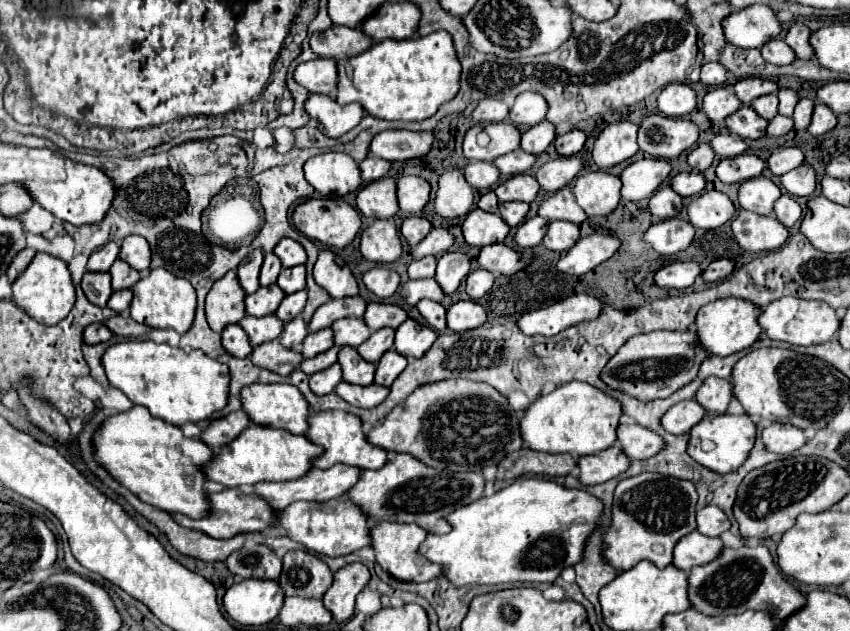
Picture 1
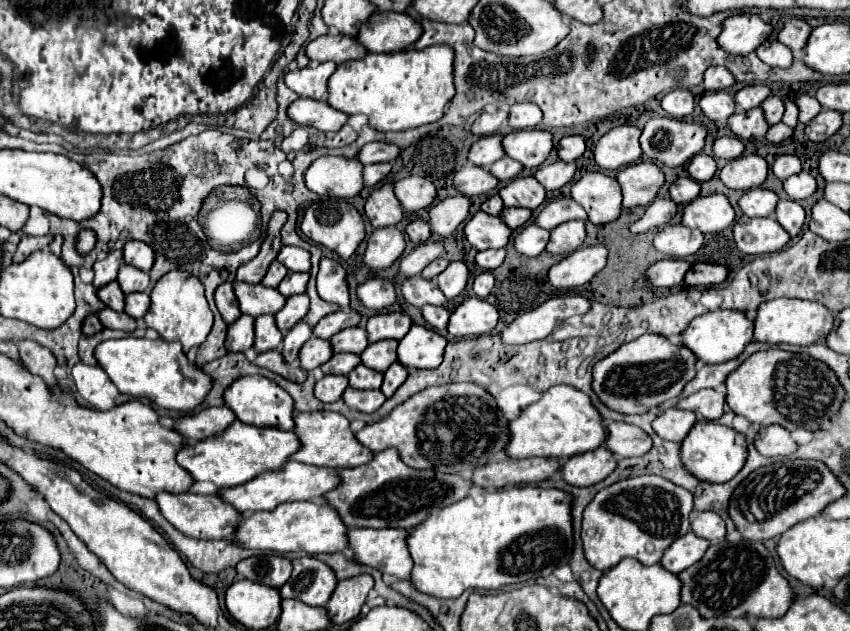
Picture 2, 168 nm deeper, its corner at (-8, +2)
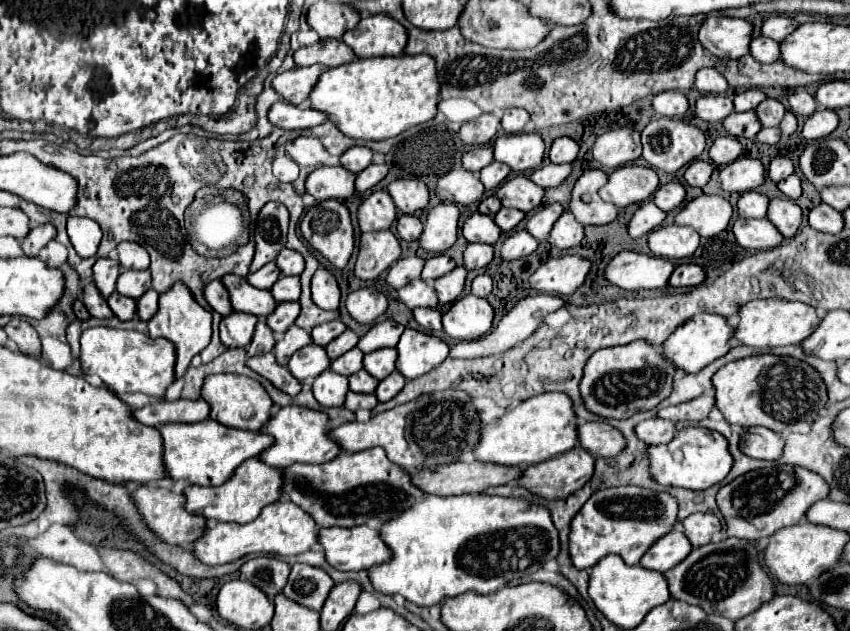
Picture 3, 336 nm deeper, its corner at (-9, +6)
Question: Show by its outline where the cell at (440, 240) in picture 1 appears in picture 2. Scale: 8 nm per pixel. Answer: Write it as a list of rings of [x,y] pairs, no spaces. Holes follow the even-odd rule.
[[[424,242],[420,244],[418,248],[414,248],[408,256],[404,256],[400,260],[400,270],[398,274],[404,276],[404,278],[412,278],[412,276],[418,276],[428,262],[436,260],[438,256],[442,256],[442,244],[440,242]]]

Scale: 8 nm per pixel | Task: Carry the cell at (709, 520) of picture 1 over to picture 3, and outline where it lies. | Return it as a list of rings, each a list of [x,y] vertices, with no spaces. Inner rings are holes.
[[[713,512],[691,514],[681,524],[685,528],[685,536],[691,540],[693,546],[709,544],[711,536],[721,530],[721,522],[719,522],[719,518]]]

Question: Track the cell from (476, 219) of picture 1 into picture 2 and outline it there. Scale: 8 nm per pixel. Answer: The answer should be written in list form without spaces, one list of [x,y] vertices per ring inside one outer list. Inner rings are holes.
[[[480,210],[464,226],[464,234],[476,250],[490,250],[506,246],[510,238],[510,228],[500,220],[500,216],[488,216]]]

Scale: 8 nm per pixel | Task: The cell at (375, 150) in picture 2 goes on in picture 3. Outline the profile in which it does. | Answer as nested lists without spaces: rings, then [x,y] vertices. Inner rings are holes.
[[[353,146],[341,156],[341,166],[359,174],[363,168],[371,164],[371,160],[373,160],[373,150],[369,150],[367,146]]]

